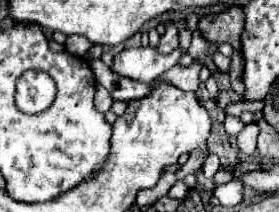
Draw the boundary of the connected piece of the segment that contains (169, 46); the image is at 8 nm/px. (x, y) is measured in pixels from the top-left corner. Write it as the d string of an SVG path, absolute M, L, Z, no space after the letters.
M169 24L169 26L167 26L167 32L161 36L159 46L157 46L155 50L161 52L161 54L169 54L169 52L173 52L177 46L179 46L179 32L177 32L177 26L175 26L175 24Z

